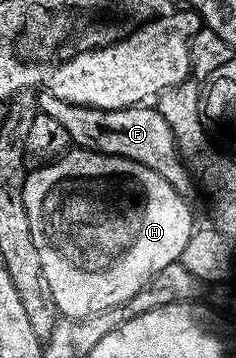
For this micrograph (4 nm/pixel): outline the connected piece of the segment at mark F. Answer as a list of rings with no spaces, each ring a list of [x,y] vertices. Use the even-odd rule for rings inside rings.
[[[44,93],[39,96],[38,107],[43,114],[54,117],[54,121],[62,124],[77,148],[97,151],[103,155],[117,155],[138,165],[146,165],[146,169],[154,169],[158,177],[166,177],[166,181],[170,181],[170,185],[179,195],[189,194],[188,190],[193,183],[190,172],[176,151],[174,133],[170,133],[170,125],[166,125],[166,119],[155,106],[137,105],[107,111],[97,107],[79,107]]]

